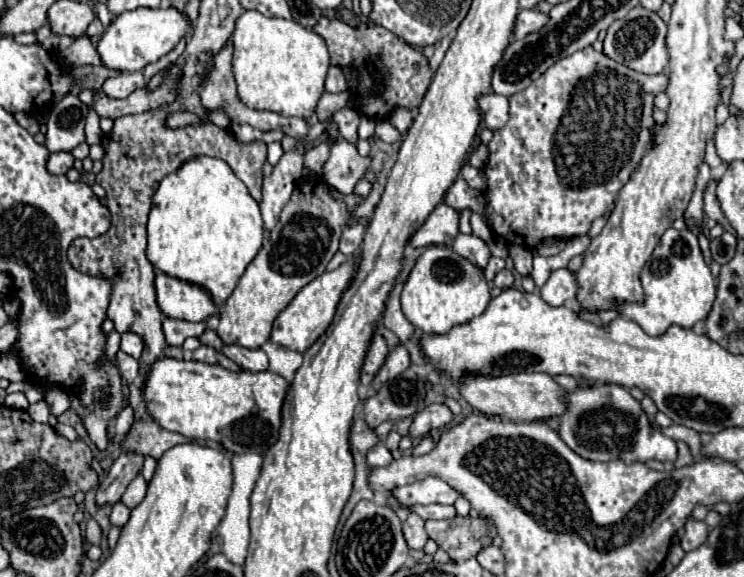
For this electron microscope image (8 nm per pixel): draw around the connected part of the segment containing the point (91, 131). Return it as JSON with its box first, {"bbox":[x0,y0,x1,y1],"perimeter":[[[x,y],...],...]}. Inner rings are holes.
{"bbox":[84,108,102,146],"perimeter":[[[93,108],[88,109],[88,115],[86,115],[84,130],[85,141],[89,146],[100,143],[100,139],[102,139],[102,129],[100,129],[98,121],[100,121],[100,117],[96,115],[96,111],[94,111]]]}

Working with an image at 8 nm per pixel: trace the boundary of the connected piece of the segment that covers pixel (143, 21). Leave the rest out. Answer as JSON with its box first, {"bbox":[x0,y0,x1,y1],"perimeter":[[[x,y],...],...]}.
{"bbox":[96,7,190,71],"perimeter":[[[174,7],[168,9],[136,9],[112,19],[98,39],[96,51],[102,65],[114,71],[140,71],[148,63],[158,61],[162,55],[174,49],[174,45],[190,31],[190,23],[184,13]]]}

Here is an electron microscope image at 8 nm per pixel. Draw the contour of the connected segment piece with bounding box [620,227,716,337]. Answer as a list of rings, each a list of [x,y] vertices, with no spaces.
[[[670,227],[658,247],[654,249],[652,257],[644,265],[640,275],[644,287],[644,303],[626,303],[620,307],[620,313],[626,319],[636,321],[648,335],[664,335],[668,327],[680,325],[682,329],[692,329],[698,321],[706,319],[714,305],[716,297],[716,279],[706,265],[702,251],[698,247],[698,237],[688,229],[674,229]]]

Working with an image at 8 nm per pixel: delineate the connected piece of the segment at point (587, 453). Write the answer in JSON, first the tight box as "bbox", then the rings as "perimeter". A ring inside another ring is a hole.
{"bbox":[558,385,678,463],"perimeter":[[[594,385],[568,393],[568,411],[564,419],[560,419],[558,435],[572,451],[592,461],[624,459],[626,463],[644,463],[648,459],[658,459],[662,463],[674,463],[678,457],[676,441],[652,429],[640,403],[620,385]]]}

